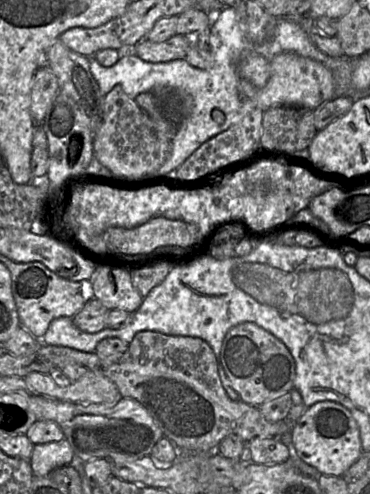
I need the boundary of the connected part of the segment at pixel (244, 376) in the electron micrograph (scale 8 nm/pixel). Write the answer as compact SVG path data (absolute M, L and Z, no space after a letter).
M243 322L228 331L222 343L221 365L241 401L255 407L294 389L296 365L289 349L273 334L252 322Z

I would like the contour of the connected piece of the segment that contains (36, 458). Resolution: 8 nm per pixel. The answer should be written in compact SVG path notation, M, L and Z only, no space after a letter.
M62 440L35 445L29 463L35 477L45 476L56 468L69 465L74 457L68 441Z

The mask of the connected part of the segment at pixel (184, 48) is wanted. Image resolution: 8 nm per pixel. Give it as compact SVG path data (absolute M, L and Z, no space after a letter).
M174 35L163 42L144 39L136 45L134 53L146 62L160 63L185 59L189 50L189 37Z

